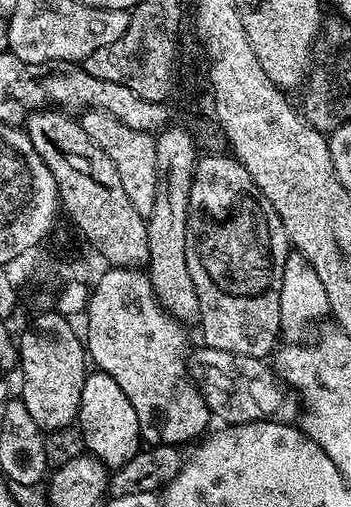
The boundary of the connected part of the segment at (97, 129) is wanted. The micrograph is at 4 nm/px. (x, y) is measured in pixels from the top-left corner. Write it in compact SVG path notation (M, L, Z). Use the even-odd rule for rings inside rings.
M89 109L80 116L81 127L111 157L115 169L119 173L119 181L123 181L123 193L127 193L127 201L135 205L137 212L148 216L155 209L157 193L157 141L150 132L136 131L119 121L106 111Z

